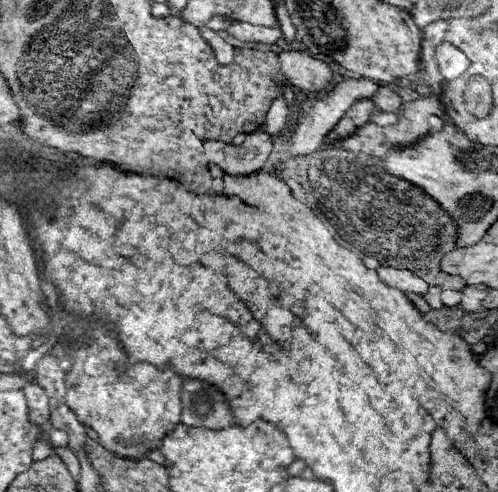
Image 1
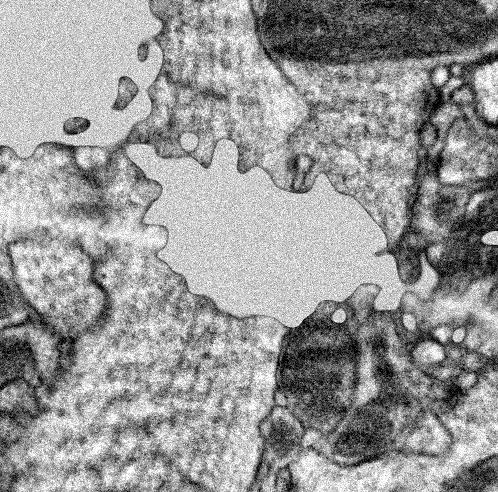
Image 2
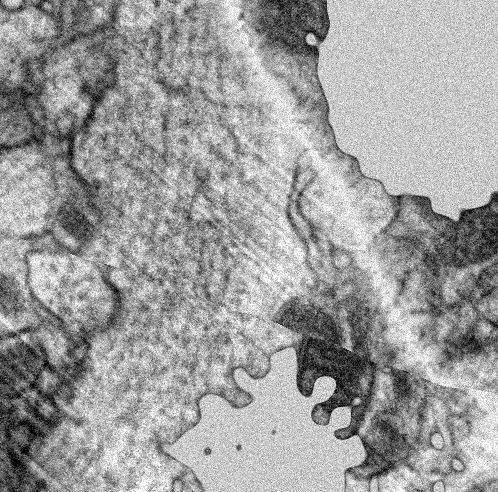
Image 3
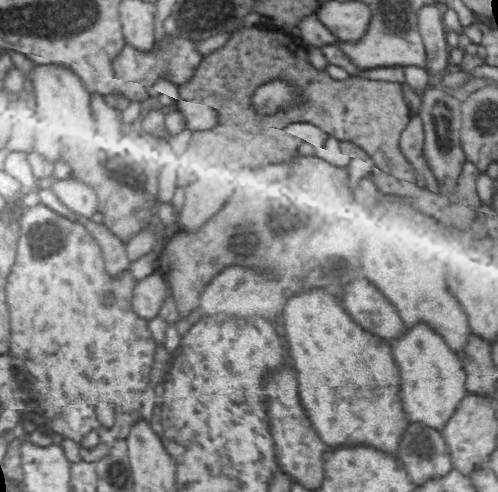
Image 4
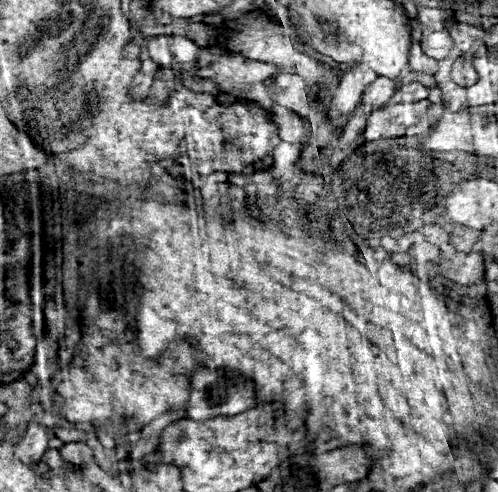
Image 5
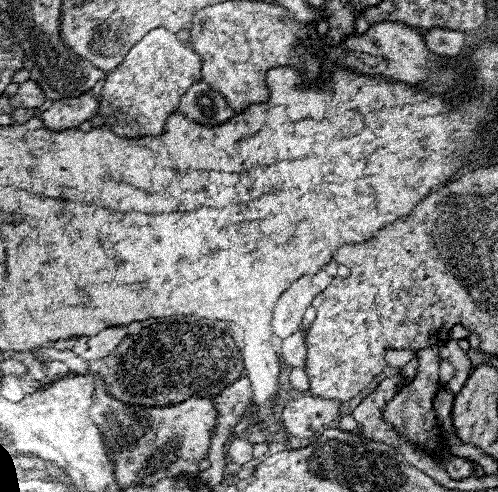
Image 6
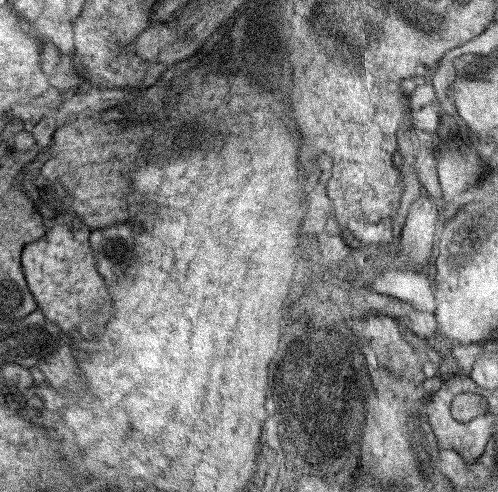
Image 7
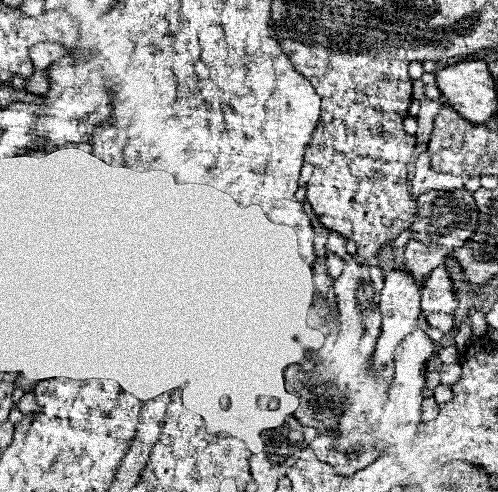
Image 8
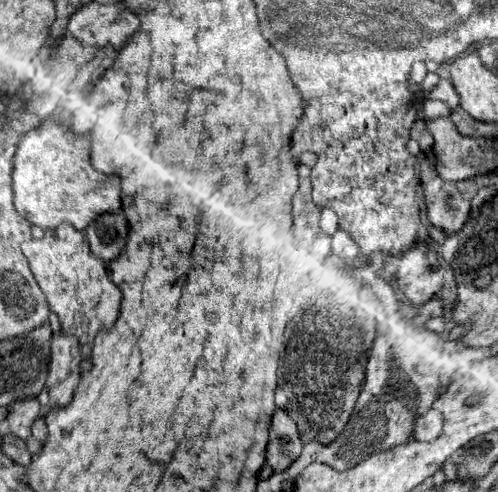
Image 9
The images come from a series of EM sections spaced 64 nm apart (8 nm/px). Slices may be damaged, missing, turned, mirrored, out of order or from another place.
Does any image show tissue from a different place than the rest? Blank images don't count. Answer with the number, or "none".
4

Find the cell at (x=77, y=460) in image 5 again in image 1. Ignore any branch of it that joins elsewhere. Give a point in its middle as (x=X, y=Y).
(x=59, y=437)

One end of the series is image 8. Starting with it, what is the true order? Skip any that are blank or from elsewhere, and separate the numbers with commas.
8, 3, 2, 9, 6, 1, 7, 5

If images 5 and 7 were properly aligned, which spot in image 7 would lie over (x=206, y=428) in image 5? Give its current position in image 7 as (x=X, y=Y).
(x=85, y=251)

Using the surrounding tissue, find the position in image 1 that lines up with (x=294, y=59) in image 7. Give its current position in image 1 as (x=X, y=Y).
(x=88, y=148)

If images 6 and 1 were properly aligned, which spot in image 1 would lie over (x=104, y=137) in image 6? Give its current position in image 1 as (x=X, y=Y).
(x=300, y=454)

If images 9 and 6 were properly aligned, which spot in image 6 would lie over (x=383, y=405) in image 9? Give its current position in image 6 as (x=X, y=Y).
(x=156, y=428)

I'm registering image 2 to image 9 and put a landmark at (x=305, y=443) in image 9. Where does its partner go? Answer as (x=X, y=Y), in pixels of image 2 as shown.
(x=302, y=433)

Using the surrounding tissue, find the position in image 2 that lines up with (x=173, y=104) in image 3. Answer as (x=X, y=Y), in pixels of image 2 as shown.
(x=179, y=100)

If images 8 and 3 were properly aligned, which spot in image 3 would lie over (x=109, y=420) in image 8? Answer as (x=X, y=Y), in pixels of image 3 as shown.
(x=126, y=423)

